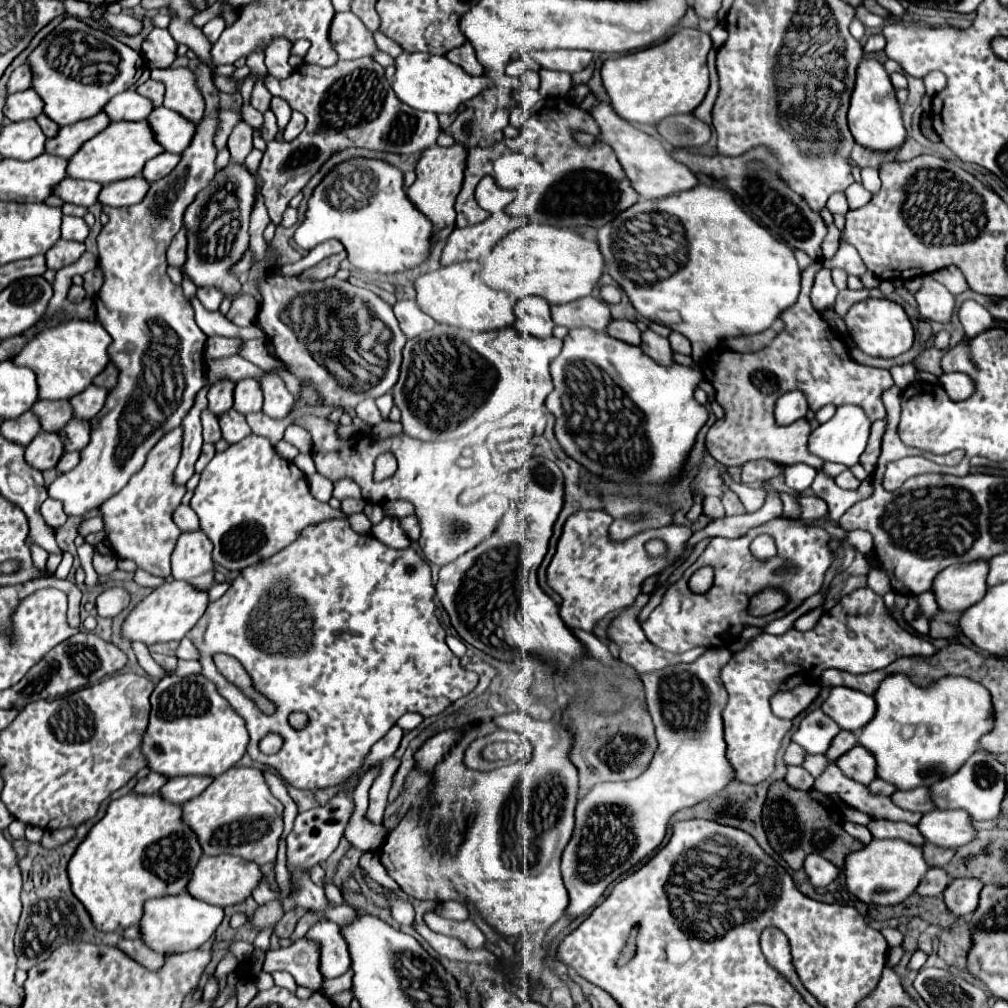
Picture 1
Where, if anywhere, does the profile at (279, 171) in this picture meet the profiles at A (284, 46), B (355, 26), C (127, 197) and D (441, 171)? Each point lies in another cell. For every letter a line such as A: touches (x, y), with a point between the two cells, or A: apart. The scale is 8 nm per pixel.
A: touches (280, 78)
B: touches (356, 58)
C: apart
D: touches (428, 147)

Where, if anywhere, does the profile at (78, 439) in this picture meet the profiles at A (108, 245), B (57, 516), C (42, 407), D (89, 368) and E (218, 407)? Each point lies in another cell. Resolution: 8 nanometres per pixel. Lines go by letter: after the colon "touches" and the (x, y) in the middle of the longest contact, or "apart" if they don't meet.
A: touches (90, 436)
B: apart
C: touches (65, 425)
D: apart
E: apart

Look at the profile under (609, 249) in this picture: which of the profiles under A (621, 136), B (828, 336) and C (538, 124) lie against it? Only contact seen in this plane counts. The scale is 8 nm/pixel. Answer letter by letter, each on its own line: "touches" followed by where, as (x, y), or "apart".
A: touches (668, 195)
B: touches (797, 297)
C: touches (619, 213)

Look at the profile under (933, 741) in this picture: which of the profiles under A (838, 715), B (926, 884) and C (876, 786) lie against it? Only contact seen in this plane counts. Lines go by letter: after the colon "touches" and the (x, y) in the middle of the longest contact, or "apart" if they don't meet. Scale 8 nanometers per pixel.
A: touches (873, 717)
B: apart
C: touches (889, 782)

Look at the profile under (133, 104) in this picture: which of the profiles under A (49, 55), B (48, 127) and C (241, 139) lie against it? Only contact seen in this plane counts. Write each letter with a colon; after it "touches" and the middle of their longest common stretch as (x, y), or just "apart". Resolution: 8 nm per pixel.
A: touches (114, 96)
B: apart
C: apart

